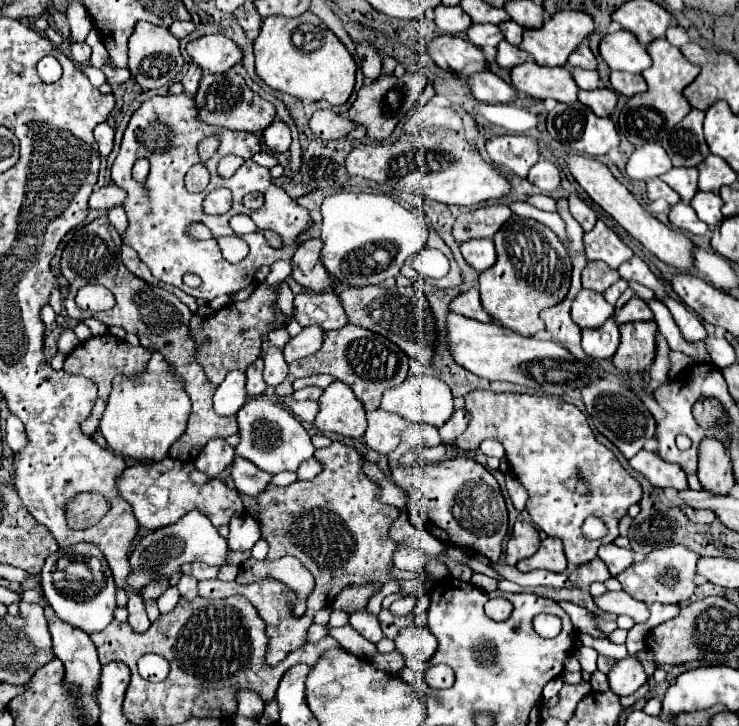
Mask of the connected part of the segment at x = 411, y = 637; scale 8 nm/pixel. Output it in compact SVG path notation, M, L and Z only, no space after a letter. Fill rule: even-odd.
M411 625L401 629L401 633L395 637L395 647L403 653L405 665L409 665L413 671L425 671L427 663L437 651L437 639L427 627L419 629Z

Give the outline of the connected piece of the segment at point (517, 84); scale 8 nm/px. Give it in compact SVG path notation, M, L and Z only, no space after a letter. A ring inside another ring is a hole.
M535 61L513 67L511 81L517 91L535 99L553 97L561 103L573 103L579 93L579 87L567 67L541 67Z

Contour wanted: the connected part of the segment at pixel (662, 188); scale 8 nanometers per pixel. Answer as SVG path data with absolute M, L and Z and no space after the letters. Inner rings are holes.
M651 179L651 181L647 181L647 197L649 197L651 201L665 199L669 205L675 205L675 203L681 201L679 195L677 195L667 183L663 183L661 179Z

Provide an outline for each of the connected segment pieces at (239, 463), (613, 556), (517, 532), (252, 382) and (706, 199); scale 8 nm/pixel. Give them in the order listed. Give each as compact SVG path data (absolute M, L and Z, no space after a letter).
M237 457L233 461L231 477L233 477L239 493L245 493L245 495L253 497L253 495L261 493L267 487L267 483L271 481L273 475L257 469L257 465L253 465L251 461L247 461L243 457Z
M615 543L601 545L597 555L605 561L605 565L607 565L607 569L609 569L609 573L613 577L617 577L621 571L625 571L633 563L633 551L617 547Z
M517 521L513 527L513 533L507 541L507 551L505 551L505 563L515 565L519 559L531 557L539 547L539 531L531 523L521 523Z
M259 357L247 367L247 395L257 397L267 389L267 383L263 381L263 359Z
M699 191L693 201L691 201L691 207L695 209L695 213L709 225L709 229L717 227L721 221L723 221L723 213L721 213L721 207L723 207L723 199L715 193L705 193L705 191Z

